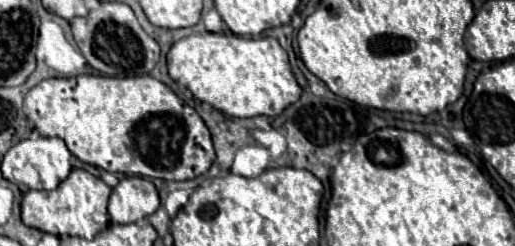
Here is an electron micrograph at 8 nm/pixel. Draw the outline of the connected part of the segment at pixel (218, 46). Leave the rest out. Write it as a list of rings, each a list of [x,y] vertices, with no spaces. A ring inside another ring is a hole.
[[[214,32],[190,34],[172,44],[166,64],[170,78],[188,88],[196,100],[206,102],[234,118],[274,118],[302,94],[302,88],[290,70],[286,50],[270,36],[244,38]]]

